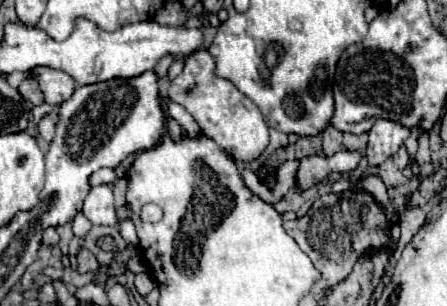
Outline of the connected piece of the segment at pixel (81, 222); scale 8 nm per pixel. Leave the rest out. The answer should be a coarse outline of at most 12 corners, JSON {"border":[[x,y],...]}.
{"border":[[79,212],[73,220],[73,234],[85,236],[89,220]]}

